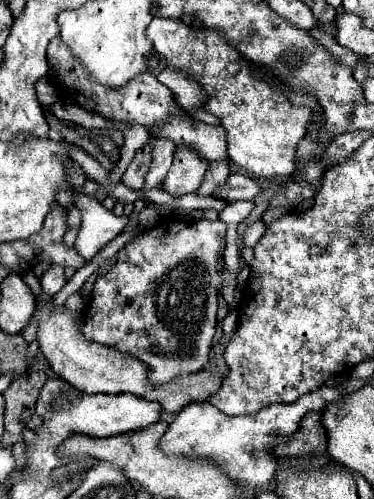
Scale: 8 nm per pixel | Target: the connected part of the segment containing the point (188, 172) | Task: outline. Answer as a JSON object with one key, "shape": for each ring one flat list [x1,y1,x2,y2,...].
{"shape":[[176,146,174,162,164,180,164,190,172,196,196,192,206,168,208,164,196,154,196,150,190,150,190,146]]}

